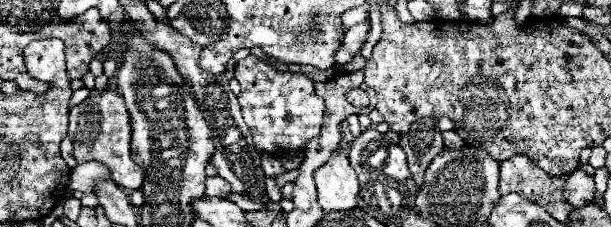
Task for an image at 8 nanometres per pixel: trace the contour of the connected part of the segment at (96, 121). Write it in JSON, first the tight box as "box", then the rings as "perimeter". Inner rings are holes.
{"box":[69,90,143,190],"perimeter":[[[97,90],[93,92],[87,102],[73,106],[69,114],[69,136],[73,140],[73,156],[79,164],[97,160],[103,162],[109,172],[111,180],[117,186],[127,190],[137,190],[143,184],[143,170],[131,160],[129,144],[131,144],[131,126],[129,126],[129,112],[125,110],[123,98],[115,90]]]}

